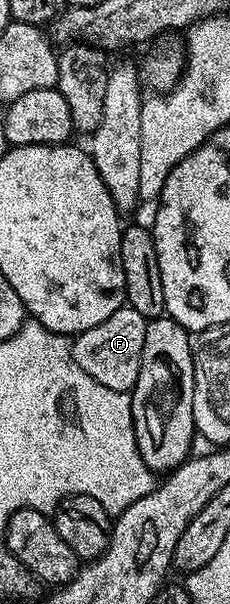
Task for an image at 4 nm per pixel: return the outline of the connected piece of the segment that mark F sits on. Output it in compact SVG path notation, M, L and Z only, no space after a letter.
M122 307L106 319L106 323L98 323L98 327L90 327L90 331L75 334L70 345L74 363L86 371L102 387L110 387L119 393L126 393L135 387L142 365L142 345L149 320L138 311Z

